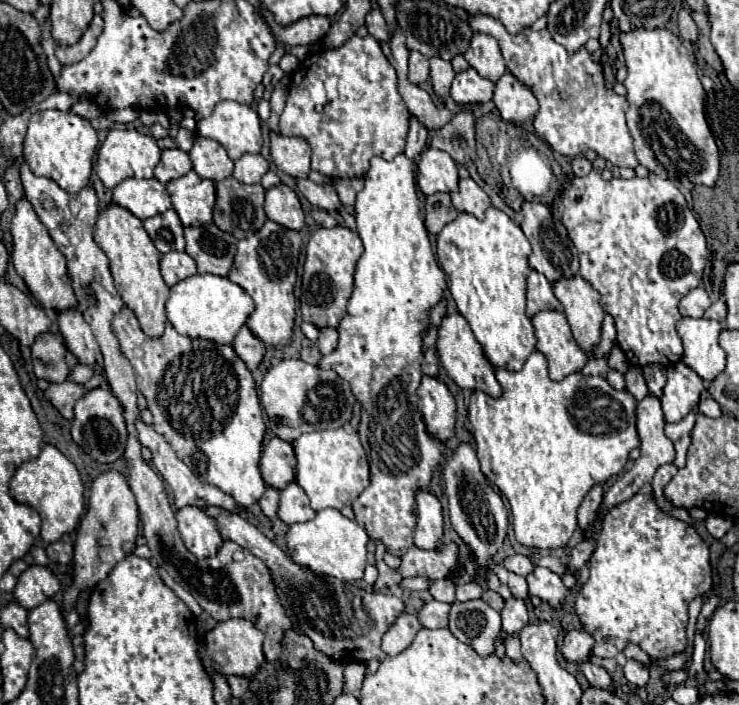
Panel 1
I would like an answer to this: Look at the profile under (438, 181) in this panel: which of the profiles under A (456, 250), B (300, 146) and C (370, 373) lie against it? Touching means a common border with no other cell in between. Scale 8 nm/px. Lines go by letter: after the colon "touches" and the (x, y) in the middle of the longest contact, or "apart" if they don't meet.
A: apart
B: apart
C: touches (414, 179)

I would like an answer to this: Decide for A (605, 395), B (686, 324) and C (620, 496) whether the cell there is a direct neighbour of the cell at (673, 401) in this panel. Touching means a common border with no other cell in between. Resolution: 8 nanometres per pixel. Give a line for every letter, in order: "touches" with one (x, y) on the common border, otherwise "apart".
A: apart
B: touches (692, 369)
C: touches (662, 411)

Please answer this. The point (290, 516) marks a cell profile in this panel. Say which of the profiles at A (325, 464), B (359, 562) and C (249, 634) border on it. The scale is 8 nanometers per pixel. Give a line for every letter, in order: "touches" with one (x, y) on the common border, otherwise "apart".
A: touches (306, 494)
B: touches (304, 520)
C: apart

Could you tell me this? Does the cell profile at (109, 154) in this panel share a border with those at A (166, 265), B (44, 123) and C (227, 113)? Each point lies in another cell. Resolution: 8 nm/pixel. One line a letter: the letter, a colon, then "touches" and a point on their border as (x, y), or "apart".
A: apart
B: touches (95, 157)
C: apart

